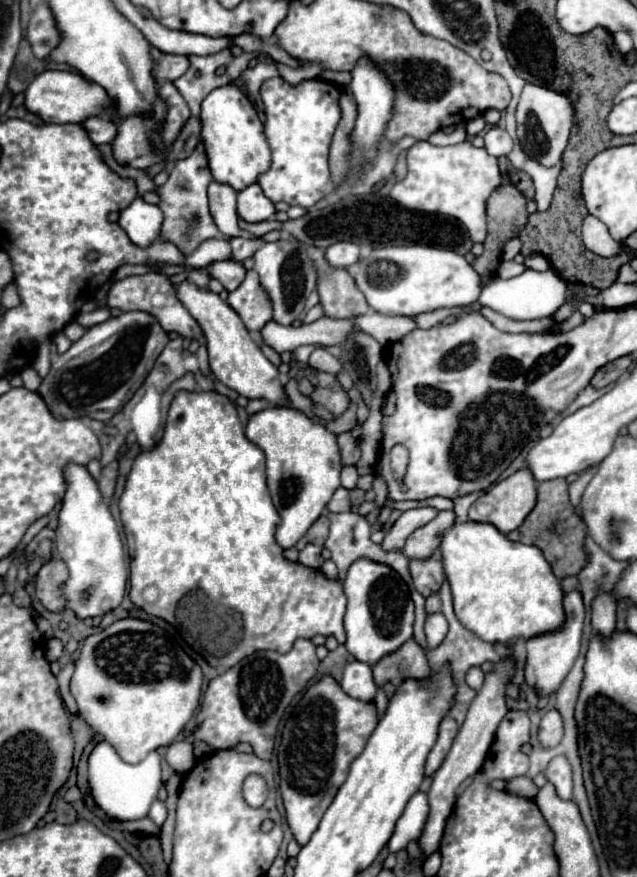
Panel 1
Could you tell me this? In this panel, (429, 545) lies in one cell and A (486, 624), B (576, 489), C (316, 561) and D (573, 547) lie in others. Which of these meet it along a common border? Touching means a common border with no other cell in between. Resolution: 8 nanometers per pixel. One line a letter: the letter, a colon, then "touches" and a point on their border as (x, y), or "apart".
A: touches (441, 536)
B: apart
C: apart
D: apart

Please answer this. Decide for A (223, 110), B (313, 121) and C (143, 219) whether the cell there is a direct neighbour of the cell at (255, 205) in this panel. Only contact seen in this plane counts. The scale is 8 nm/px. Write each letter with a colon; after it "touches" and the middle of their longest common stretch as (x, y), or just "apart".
A: touches (247, 185)
B: touches (264, 193)
C: apart

